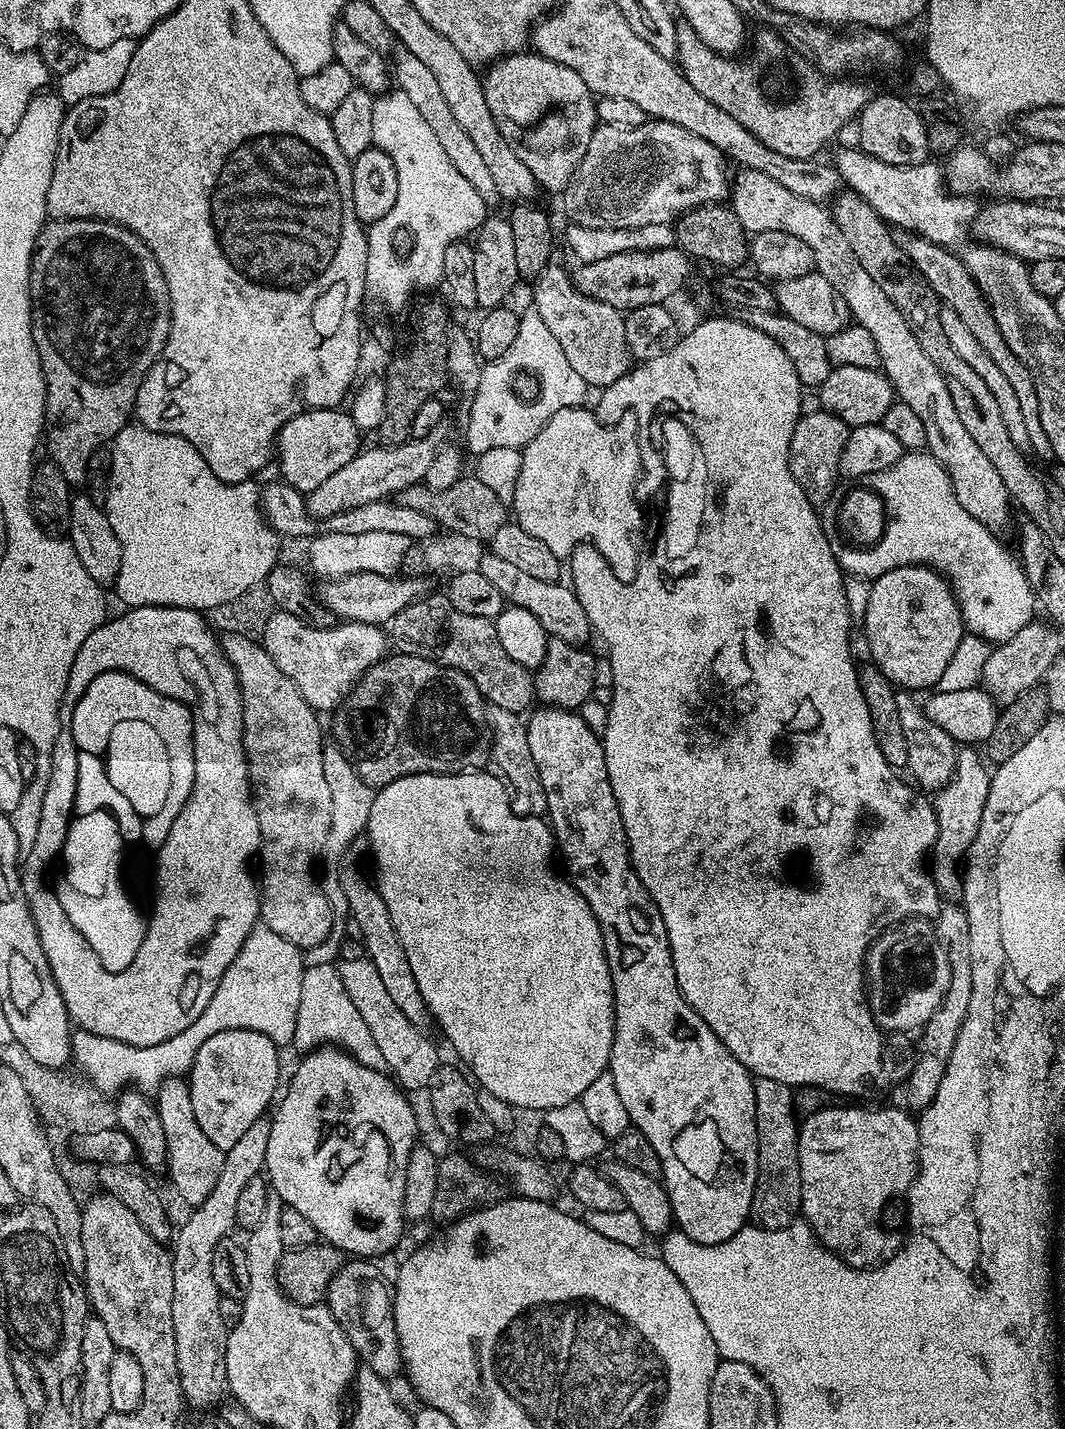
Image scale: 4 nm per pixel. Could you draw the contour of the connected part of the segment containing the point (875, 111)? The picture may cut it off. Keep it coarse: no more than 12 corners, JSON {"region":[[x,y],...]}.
{"region":[[873,95],[860,111],[859,147],[878,162],[929,159],[915,103]]}

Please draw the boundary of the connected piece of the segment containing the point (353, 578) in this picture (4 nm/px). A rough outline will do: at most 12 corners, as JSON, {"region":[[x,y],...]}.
{"region":[[370,572],[325,579],[320,603],[341,621],[387,625],[427,579]]}

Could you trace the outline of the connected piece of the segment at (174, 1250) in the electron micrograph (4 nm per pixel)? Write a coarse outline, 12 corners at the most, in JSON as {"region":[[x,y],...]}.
{"region":[[271,1119],[226,1149],[207,1200],[174,1232],[174,1346],[189,1409],[226,1396],[214,1250],[264,1172]]}

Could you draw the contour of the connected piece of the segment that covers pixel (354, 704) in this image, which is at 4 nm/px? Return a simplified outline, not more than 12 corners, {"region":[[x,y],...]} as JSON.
{"region":[[385,655],[332,718],[373,790],[487,769],[466,674]]}

